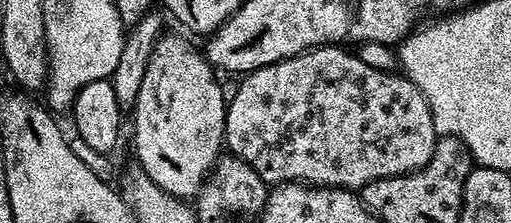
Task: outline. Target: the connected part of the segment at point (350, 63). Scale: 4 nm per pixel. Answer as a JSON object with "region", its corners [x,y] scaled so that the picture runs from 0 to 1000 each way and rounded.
{"region":[[[630,211],[626,220],[609,220],[603,238],[589,238],[583,256],[571,256],[560,274],[548,274],[546,287],[534,296],[532,309],[501,309],[495,327],[485,332],[485,345],[477,359],[481,363],[464,408],[464,422],[454,422],[452,448],[444,471],[444,502],[440,516],[440,610],[444,619],[444,668],[454,700],[476,713],[479,726],[491,744],[491,753],[505,776],[511,798],[515,798],[521,821],[528,834],[554,830],[560,812],[585,812],[599,830],[642,830],[654,848],[689,848],[693,857],[705,857],[705,848],[718,821],[726,821],[734,803],[750,803],[751,794],[779,794],[791,776],[808,776],[816,758],[826,758],[826,749],[840,726],[843,695],[851,677],[859,628],[859,601],[851,587],[851,552],[847,547],[847,520],[840,493],[840,471],[832,453],[832,435],[820,404],[814,399],[806,377],[800,372],[798,350],[779,336],[767,323],[753,323],[750,314],[734,314],[730,300],[718,300],[718,283],[710,283],[710,265],[703,247],[687,242],[689,233],[677,229],[667,211]]]}

